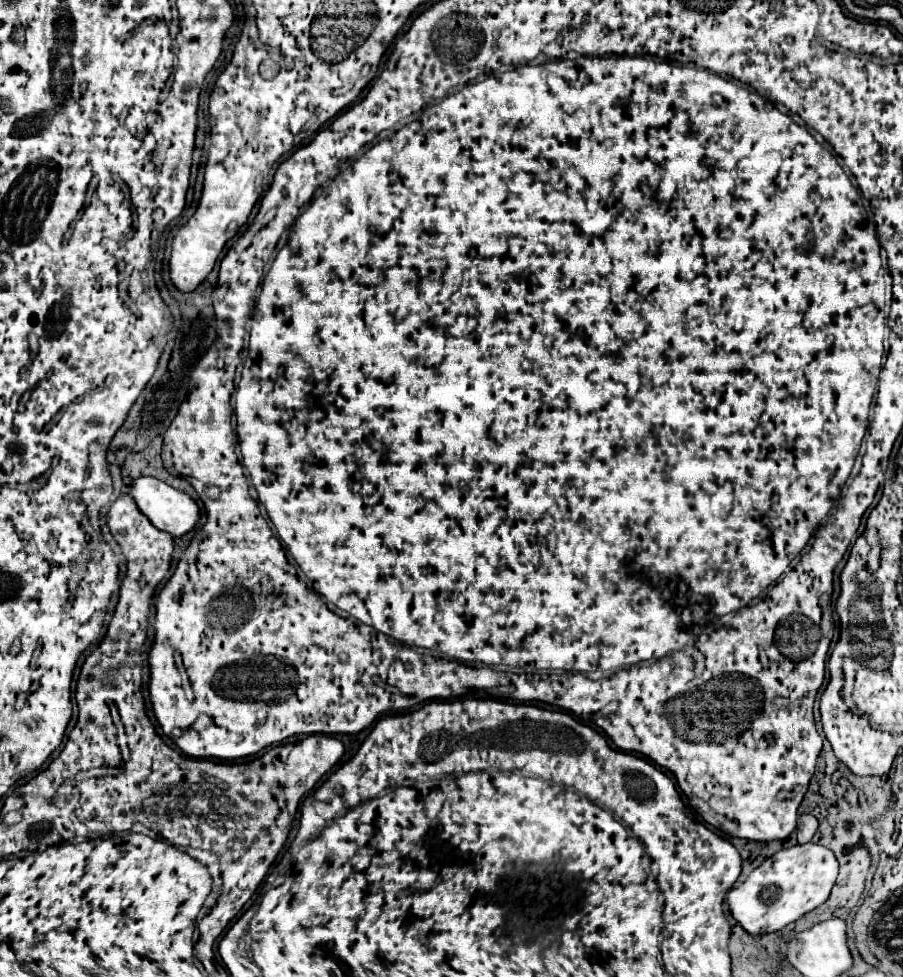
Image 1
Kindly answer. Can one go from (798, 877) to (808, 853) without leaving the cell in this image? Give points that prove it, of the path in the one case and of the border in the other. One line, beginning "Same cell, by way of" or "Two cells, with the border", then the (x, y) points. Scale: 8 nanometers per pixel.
Same cell, by way of (808, 875)

